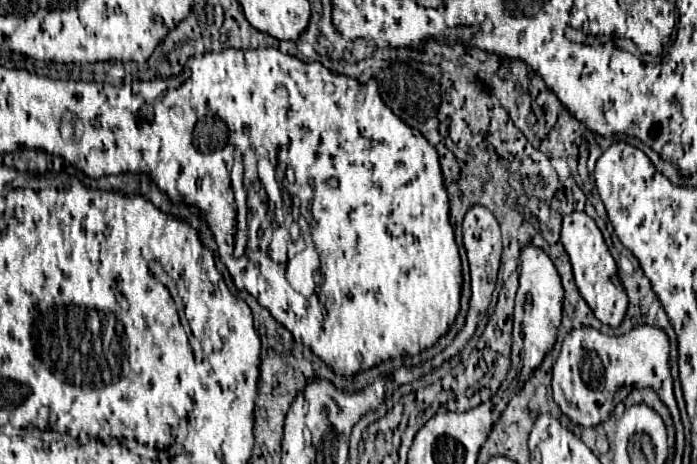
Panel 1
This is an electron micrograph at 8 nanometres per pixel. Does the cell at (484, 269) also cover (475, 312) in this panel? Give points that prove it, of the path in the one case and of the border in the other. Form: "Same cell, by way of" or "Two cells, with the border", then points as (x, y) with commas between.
Same cell, by way of (477, 289)

